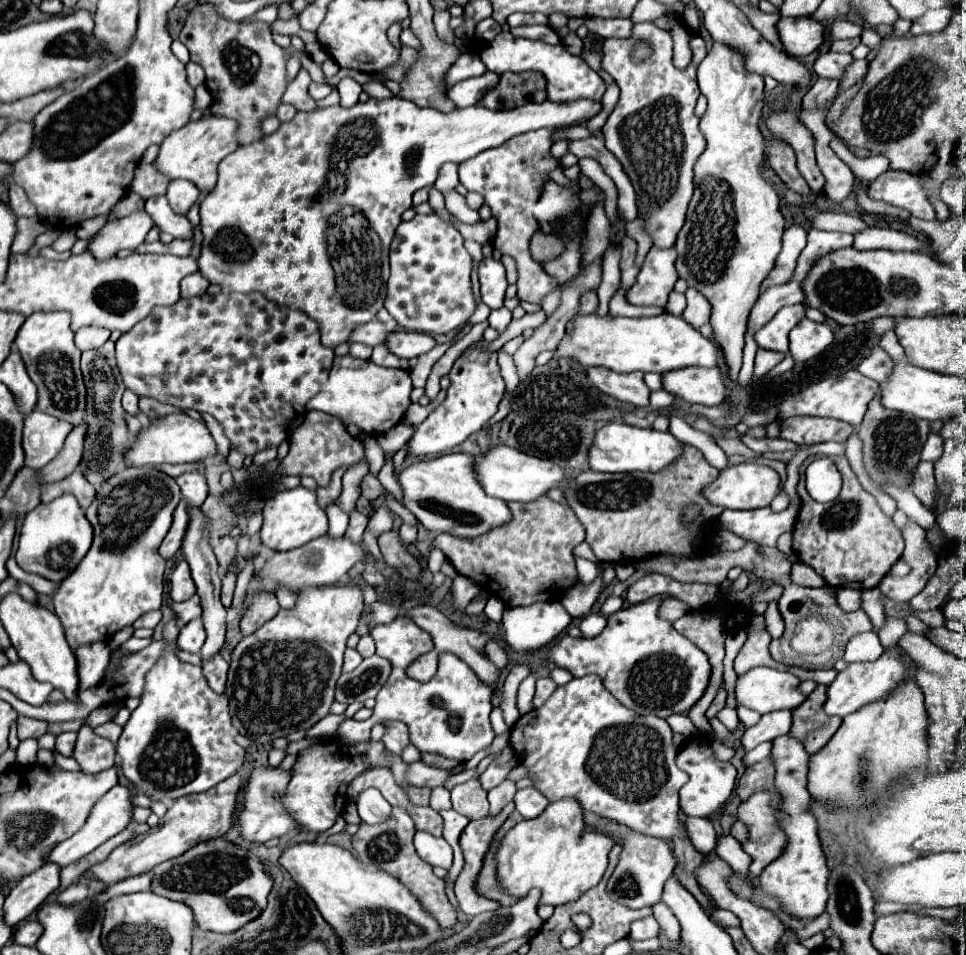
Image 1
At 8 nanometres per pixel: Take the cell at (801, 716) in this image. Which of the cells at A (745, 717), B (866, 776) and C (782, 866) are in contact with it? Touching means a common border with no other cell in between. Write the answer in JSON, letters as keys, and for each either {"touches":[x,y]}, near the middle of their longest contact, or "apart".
{"A":"apart","B":{"touches":[829,738]},"C":{"touches":[800,742]}}

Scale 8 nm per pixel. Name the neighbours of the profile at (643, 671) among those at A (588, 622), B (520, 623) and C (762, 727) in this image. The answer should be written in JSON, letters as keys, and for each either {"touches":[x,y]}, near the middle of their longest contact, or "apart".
{"A":{"touches":[600,631]},"B":{"touches":[557,638]},"C":"apart"}

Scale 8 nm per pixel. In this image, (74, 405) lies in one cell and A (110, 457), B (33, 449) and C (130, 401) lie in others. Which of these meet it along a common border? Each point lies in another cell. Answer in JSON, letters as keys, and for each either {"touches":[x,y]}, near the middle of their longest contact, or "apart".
{"A":{"touches":[84,384]},"B":{"touches":[55,416]},"C":"apart"}

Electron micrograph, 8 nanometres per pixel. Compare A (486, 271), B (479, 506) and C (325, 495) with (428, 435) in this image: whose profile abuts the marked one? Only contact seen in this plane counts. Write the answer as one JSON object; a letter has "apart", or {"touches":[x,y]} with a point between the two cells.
{"A":"apart","B":{"touches":[440,453]},"C":"apart"}

